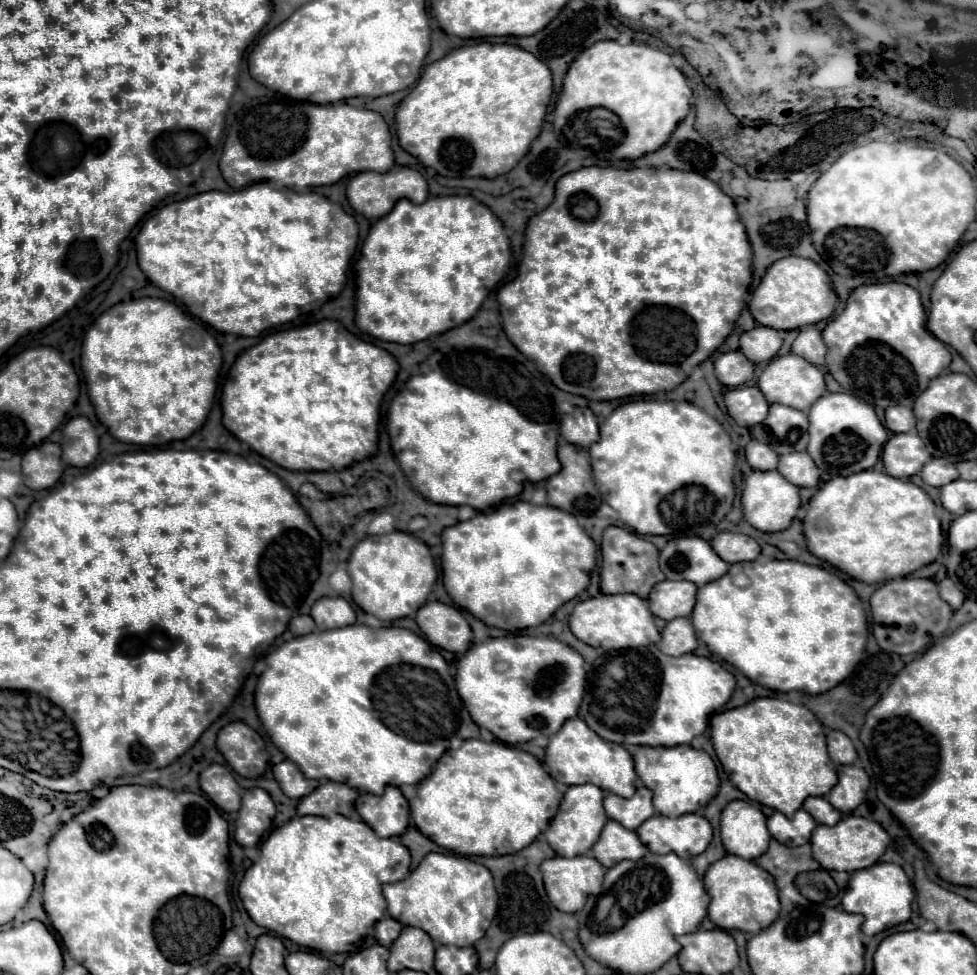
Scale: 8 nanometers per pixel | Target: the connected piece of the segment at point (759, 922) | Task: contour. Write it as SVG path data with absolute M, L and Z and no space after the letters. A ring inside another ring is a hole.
M725 855L715 861L705 873L705 891L711 897L709 903L709 919L719 929L739 929L745 933L759 933L759 929L767 929L775 917L779 917L779 897L775 889L773 877L757 867L753 861Z

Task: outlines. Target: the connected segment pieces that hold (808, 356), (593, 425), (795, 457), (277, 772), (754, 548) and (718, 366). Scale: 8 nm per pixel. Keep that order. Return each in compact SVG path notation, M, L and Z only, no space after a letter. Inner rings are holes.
M805 327L799 331L799 337L791 345L791 353L803 357L805 361L821 367L825 363L827 347L823 345L821 333L815 327Z
M585 407L565 415L561 421L561 435L565 437L565 441L577 447L589 447L591 443L595 443L599 439L599 427L593 411Z
M805 451L781 455L777 471L797 487L817 487L819 483L819 469L815 469L815 463Z
M283 761L273 765L273 775L287 797L299 799L311 793L313 789L313 781L309 781L293 761Z
M721 531L711 539L711 547L723 561L737 563L737 561L755 561L761 553L757 541L743 533L729 533Z
M739 351L721 353L715 359L715 377L727 387L743 385L753 377L753 363Z

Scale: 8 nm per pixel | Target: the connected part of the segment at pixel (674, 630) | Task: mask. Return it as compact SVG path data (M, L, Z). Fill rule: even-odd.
M677 617L667 621L661 633L663 633L663 645L659 641L659 649L667 655L679 657L683 653L693 653L697 647L697 637L687 617Z

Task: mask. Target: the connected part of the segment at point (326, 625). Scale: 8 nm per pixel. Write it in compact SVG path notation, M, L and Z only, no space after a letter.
M343 597L319 599L311 609L311 617L321 631L335 629L335 627L347 627L355 623L355 611Z

